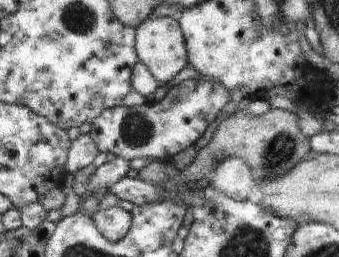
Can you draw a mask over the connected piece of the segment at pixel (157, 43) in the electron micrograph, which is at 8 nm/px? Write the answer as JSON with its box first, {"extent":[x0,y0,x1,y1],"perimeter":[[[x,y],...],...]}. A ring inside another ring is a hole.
{"extent":[135,16,188,85],"perimeter":[[[166,16],[149,17],[136,29],[135,50],[140,63],[159,85],[165,85],[173,80],[175,76],[188,64],[188,54],[182,30],[177,20]]]}

